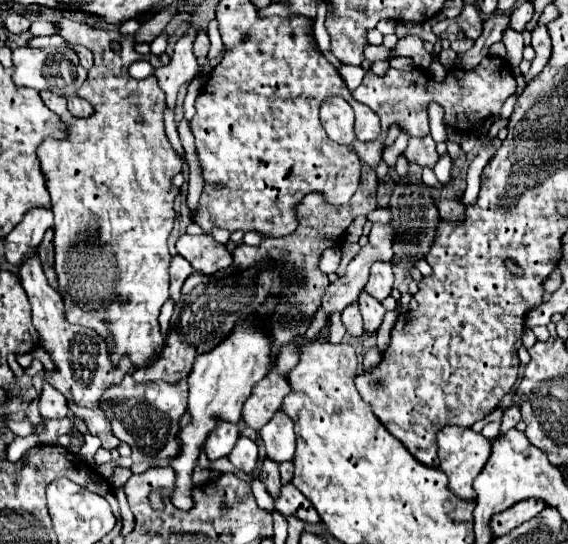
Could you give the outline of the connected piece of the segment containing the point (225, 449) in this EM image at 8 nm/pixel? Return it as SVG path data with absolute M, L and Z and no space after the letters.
M219 420L219 424L217 424L215 430L207 436L207 442L205 442L207 458L209 458L209 460L215 460L215 458L221 458L221 456L227 456L227 454L231 452L231 448L235 446L237 438L239 438L239 428L237 428L237 424Z

